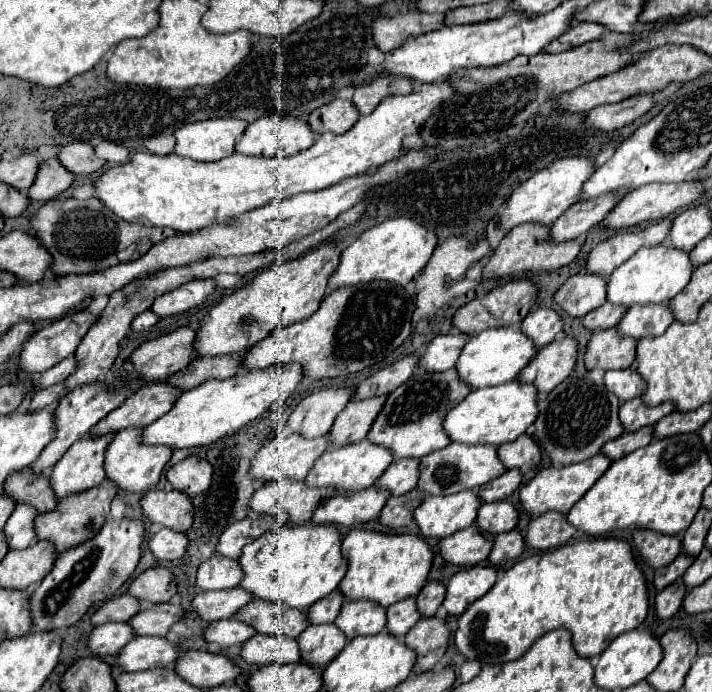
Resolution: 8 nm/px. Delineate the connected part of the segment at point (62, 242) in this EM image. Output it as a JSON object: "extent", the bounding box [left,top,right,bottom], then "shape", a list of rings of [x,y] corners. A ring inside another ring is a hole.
{"extent":[32,197,178,275],"shape":[[[98,197],[80,201],[80,199],[54,199],[48,201],[34,217],[32,225],[38,231],[36,235],[52,253],[54,263],[52,271],[58,275],[84,275],[104,271],[118,263],[134,261],[142,257],[156,243],[178,235],[178,231],[166,227],[144,227],[140,223],[128,223],[114,215]]]}

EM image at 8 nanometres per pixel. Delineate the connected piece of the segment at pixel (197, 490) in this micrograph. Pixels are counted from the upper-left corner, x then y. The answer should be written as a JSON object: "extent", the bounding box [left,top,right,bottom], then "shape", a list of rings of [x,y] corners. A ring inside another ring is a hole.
{"extent":[166,457,214,497],"shape":[[[186,457],[184,461],[172,465],[166,471],[166,477],[174,489],[194,497],[194,495],[204,493],[210,487],[212,473],[214,473],[214,469],[206,459]]]}

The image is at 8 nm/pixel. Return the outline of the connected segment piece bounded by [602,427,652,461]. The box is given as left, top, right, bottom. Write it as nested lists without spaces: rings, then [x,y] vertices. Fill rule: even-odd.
[[[644,427],[634,433],[622,433],[618,439],[612,439],[602,447],[602,455],[606,455],[610,461],[616,461],[640,447],[646,447],[650,441],[652,441],[652,427]]]

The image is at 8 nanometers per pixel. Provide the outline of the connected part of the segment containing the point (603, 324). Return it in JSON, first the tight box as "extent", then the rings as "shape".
{"extent":[582,303,624,331],"shape":[[[606,303],[598,309],[594,309],[592,313],[588,313],[582,319],[582,325],[588,331],[604,331],[604,329],[612,329],[618,321],[620,315],[624,315],[624,307],[608,307]]]}

